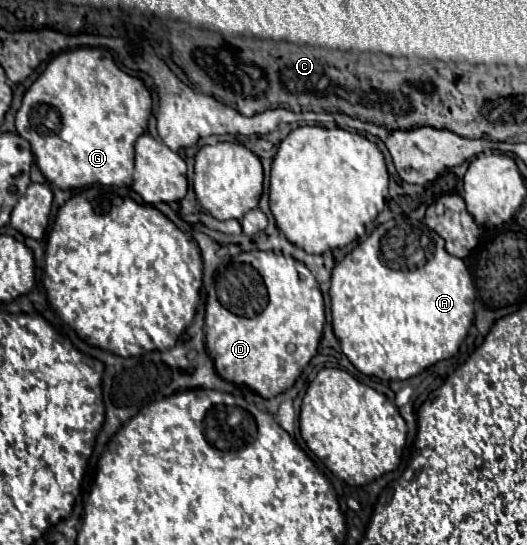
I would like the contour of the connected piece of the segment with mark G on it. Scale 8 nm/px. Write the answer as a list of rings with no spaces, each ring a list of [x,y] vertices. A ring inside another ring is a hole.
[[[76,48],[52,58],[40,78],[28,88],[16,112],[16,130],[30,142],[36,164],[46,180],[62,190],[96,182],[130,186],[134,180],[134,144],[146,132],[150,114],[150,90],[140,78],[122,72],[110,50]],[[44,104],[58,110],[60,124],[32,122],[32,110]]]

